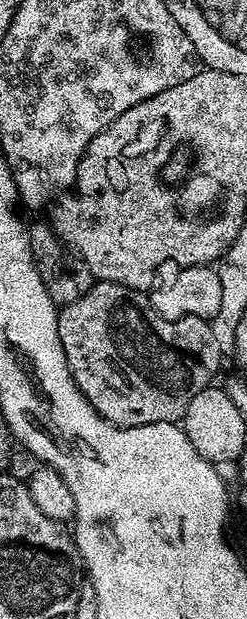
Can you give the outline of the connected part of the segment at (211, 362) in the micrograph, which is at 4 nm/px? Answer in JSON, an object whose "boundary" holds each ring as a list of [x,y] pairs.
{"boundary":[[[100,280],[92,283],[91,288],[85,294],[81,294],[81,298],[77,298],[77,302],[69,302],[62,305],[58,309],[58,313],[57,330],[59,331],[59,341],[61,342],[61,350],[65,350],[65,362],[73,374],[73,382],[77,382],[81,394],[85,394],[85,398],[93,406],[93,410],[97,410],[97,414],[101,414],[101,418],[105,418],[110,424],[115,425],[116,428],[149,426],[157,422],[174,424],[182,421],[186,414],[186,408],[193,398],[196,398],[197,394],[201,393],[201,390],[205,390],[214,381],[211,379],[219,372],[221,353],[217,346],[217,338],[213,338],[213,330],[210,323],[196,316],[186,316],[176,320],[161,318],[161,314],[157,314],[153,310],[150,299],[140,289],[126,288],[120,284]]]}

